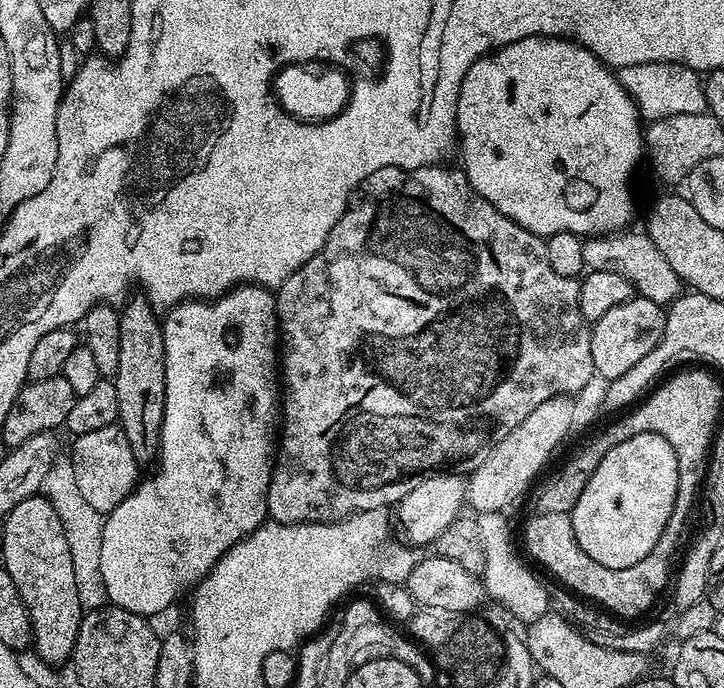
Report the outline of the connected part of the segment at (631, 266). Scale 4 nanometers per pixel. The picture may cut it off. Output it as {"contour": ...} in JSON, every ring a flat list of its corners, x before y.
{"contour":[[621,230,618,232,610,232,607,236,589,236,584,240,584,263,593,272,598,270,610,270,610,274,620,274,622,278,626,278,631,282,633,289,639,295,645,296,650,302,667,306,681,295,682,281,674,274,674,266,670,266,670,262,666,262,666,258,662,258,662,250,658,250,658,246,654,246,654,242,643,231,632,232,633,230]]}

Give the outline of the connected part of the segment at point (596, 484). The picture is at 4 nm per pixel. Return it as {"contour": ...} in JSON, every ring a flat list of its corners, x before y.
{"contour":[[637,432,625,435,618,446,602,458,602,463,598,465,598,470,586,482,582,490,582,498,570,513,574,534,578,546,600,562,602,566,608,566,611,570,622,570,624,567,634,566,641,562,654,546,660,543,662,534,669,531,670,521,678,508,678,497,680,495,680,457,677,456,674,446,666,442,653,432]]}

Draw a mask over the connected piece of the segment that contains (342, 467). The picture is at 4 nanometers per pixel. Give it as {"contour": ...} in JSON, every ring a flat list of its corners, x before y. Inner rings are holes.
{"contour":[[433,166,430,168,383,168,374,170,364,179,352,194,348,207,338,218,338,222,330,230,322,250,314,254,305,264,298,269,290,278,286,278,275,293,276,297,276,319,278,321,278,344,282,349,282,423,278,428,278,447,272,465,272,481,268,491,268,515,277,524,331,524,334,520,345,520,355,512,369,512,375,508,387,509,388,504,399,505,401,498,414,490,416,481,425,480,427,476,439,474,445,470,455,469,455,464,468,460,471,456,479,457,489,446,497,440,510,434,520,422,527,417,546,399,555,396,567,396,580,392,591,380,594,380,594,369,592,366,592,355,590,354,590,338,592,330,589,321,585,320,580,309,580,280,557,274,550,266,550,258,546,258,545,237,534,234,518,222,506,218,474,186,470,186,468,176,459,167,444,168,448,166]]}

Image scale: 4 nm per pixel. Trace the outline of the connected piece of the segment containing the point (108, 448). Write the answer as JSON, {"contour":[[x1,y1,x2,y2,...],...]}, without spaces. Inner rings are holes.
{"contour":[[111,424,102,426,102,430,94,430,91,434,75,437,71,442,73,444,70,459,74,468,74,482,78,484,79,493,87,502,90,502,90,506,94,506,94,510,101,514,113,512,118,502,127,498,138,483,138,475,136,476,138,465,128,445,126,434,116,424]]}

